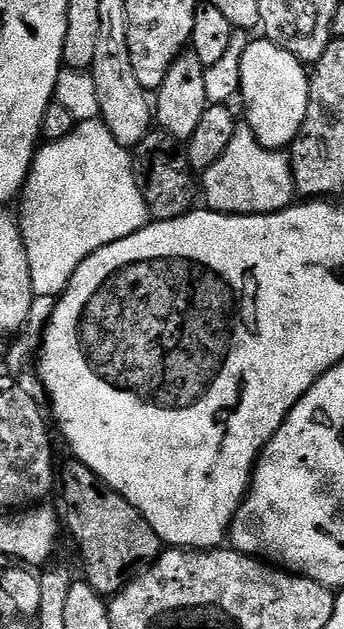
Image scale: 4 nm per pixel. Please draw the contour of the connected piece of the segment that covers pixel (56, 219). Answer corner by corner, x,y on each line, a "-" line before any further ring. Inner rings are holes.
67,68
61,69
58,80
56,81
56,93
54,95
54,101
58,104
62,104
62,108
67,108
70,112
70,116
74,116
79,121
72,130
72,132
64,137
62,140
45,143
41,145
36,152
36,159
32,162
32,171
28,173
28,179
23,188
22,197
19,199
18,206
24,209
24,218
22,214
22,225
20,228
20,234
24,238
24,247
28,253
29,258
33,259
30,264
30,284
32,285
32,293
37,299
49,298
49,300
55,300
60,297
62,293
62,287
66,287
70,284
72,279
71,273
65,272
60,278
59,266
81,262
86,260
86,256
90,256
94,252
98,252
98,248
106,248
106,244
114,244
114,240
122,240
126,236
130,236
134,232
138,232
143,226
149,225
150,215
148,212
148,205
146,200
142,196
142,192
138,188
136,183
136,173
132,171
133,155
131,151
124,147
113,138
113,133
100,119
100,105
98,104
98,84
94,84
91,73
82,70
70,70

